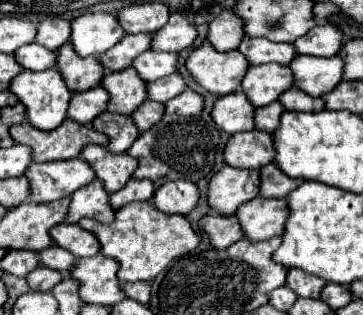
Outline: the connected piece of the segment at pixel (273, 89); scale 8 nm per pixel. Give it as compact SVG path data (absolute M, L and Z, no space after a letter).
M266 63L266 65L254 65L248 69L242 81L242 91L256 107L264 107L276 101L280 93L288 91L292 83L294 83L294 77L288 65Z

